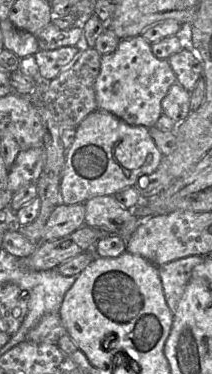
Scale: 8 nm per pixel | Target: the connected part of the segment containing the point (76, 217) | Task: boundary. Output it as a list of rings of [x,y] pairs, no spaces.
[[[59,204],[43,229],[43,241],[64,238],[81,228],[85,225],[85,212],[84,204]]]

